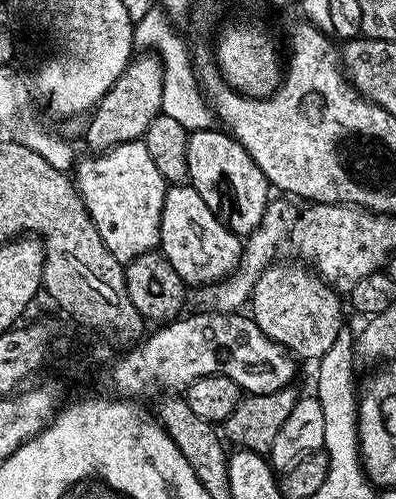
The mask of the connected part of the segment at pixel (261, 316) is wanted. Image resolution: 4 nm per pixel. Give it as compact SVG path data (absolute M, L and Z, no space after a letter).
M278 261L267 267L256 281L252 318L269 339L285 347L291 355L299 360L317 361L332 349L332 341L344 329L342 303L344 307L343 296L309 266L298 261Z

